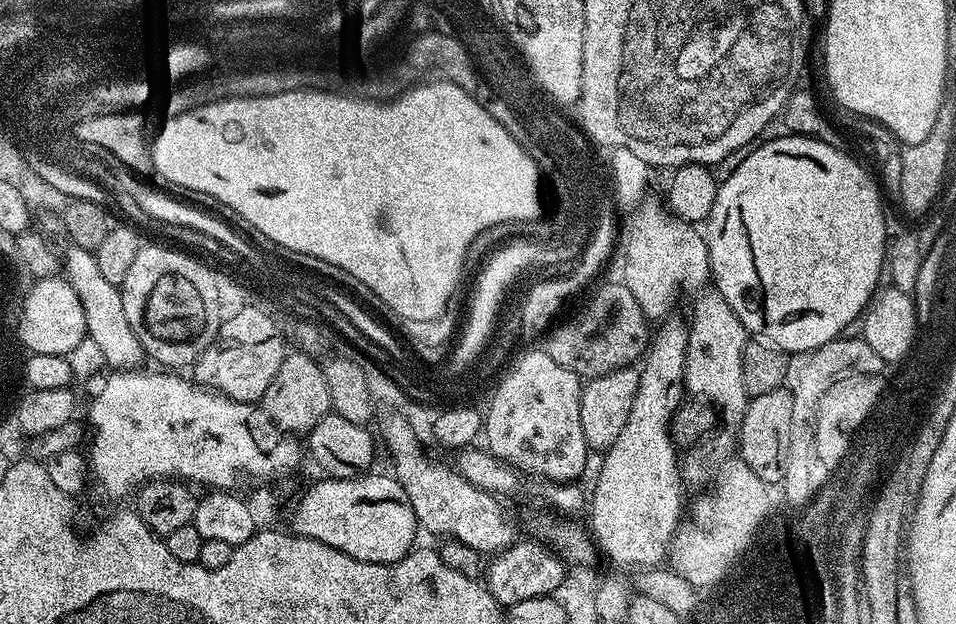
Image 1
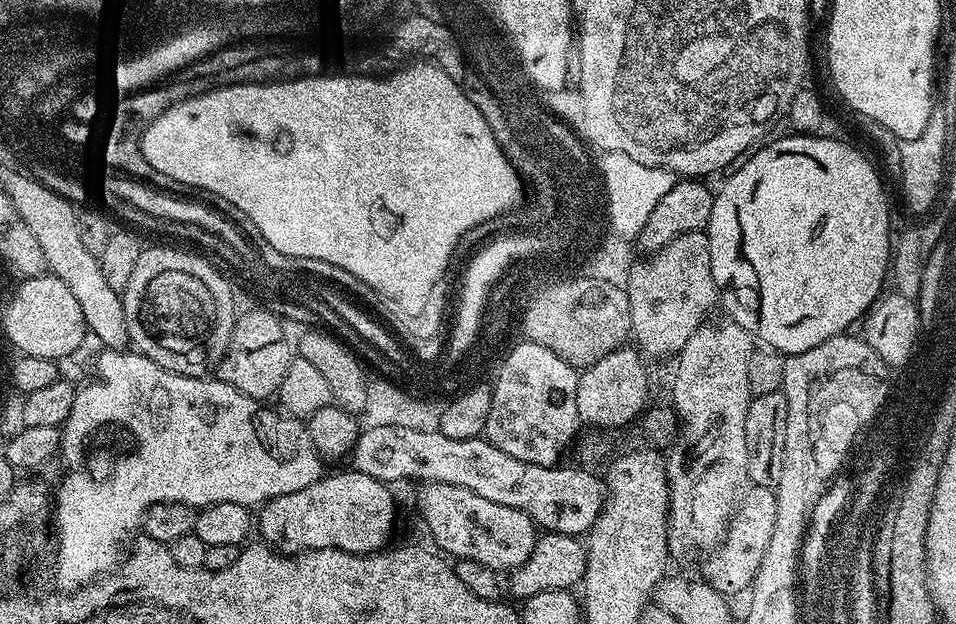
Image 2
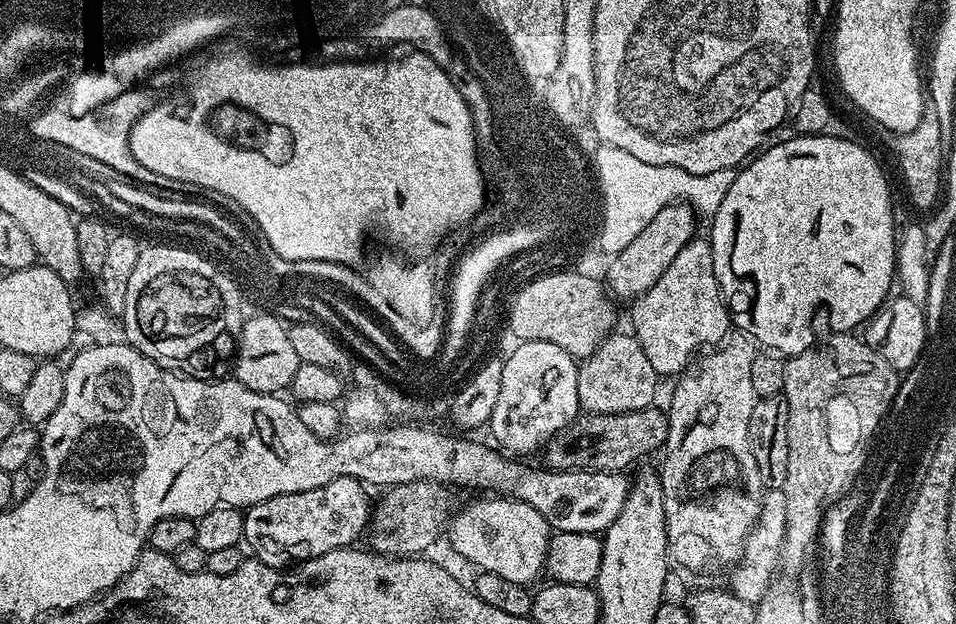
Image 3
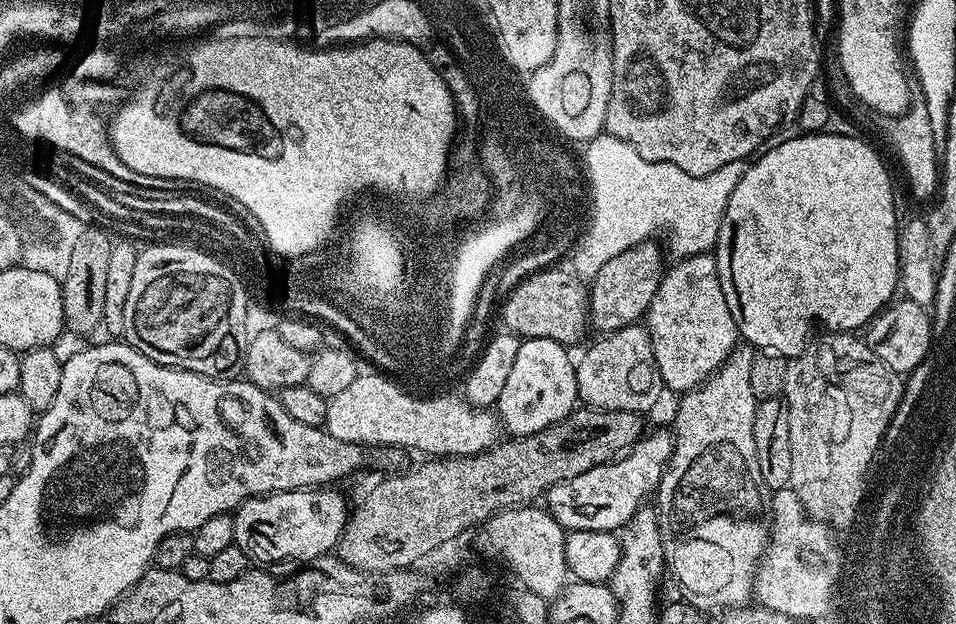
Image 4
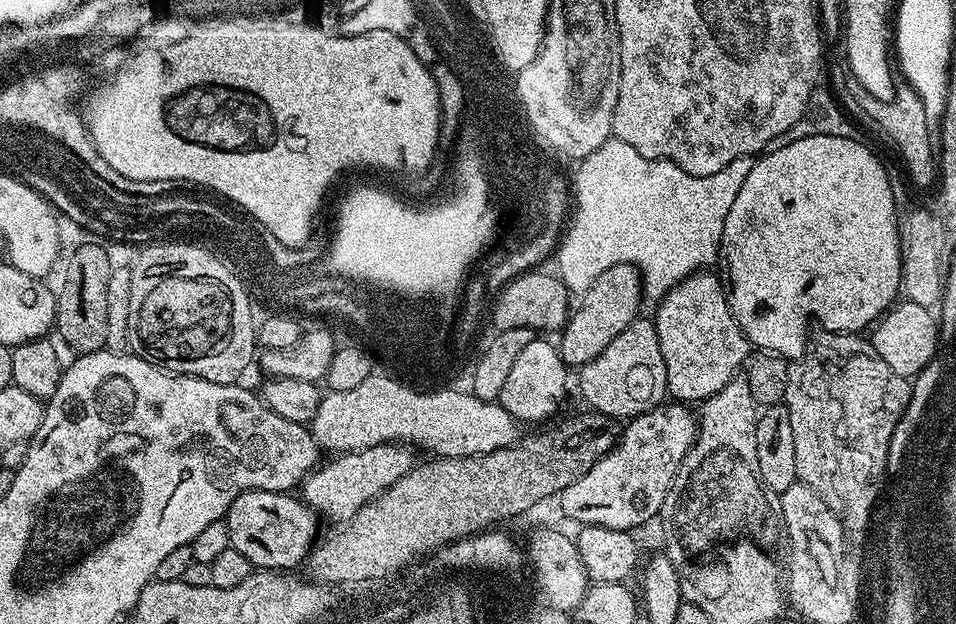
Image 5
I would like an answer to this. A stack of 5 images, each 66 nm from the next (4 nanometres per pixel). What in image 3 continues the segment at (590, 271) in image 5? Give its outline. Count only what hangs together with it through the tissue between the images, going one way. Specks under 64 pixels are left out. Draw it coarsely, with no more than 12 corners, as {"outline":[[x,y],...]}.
{"outline":[[607,146],[600,248],[622,251],[667,204],[711,218],[736,168],[690,174]]}

